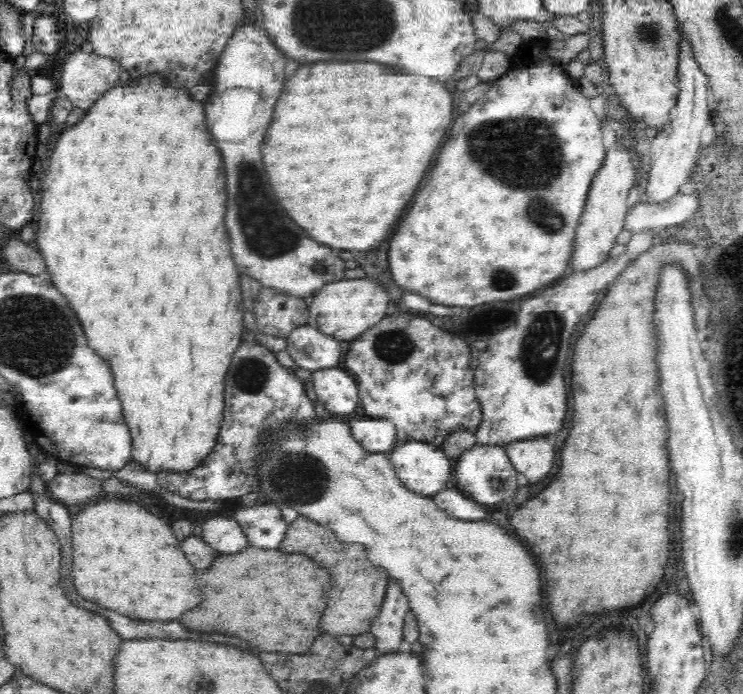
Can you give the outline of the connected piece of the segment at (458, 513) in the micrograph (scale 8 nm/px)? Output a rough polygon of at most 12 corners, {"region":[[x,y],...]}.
{"region":[[455,488],[442,489],[432,499],[452,518],[484,520],[480,503]]}

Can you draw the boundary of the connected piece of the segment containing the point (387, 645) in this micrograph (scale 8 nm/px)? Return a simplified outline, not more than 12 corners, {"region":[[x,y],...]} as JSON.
{"region":[[390,584],[372,621],[374,650],[398,654],[410,607]]}

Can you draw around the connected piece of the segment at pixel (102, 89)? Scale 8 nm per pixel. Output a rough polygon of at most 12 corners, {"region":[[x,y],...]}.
{"region":[[74,52],[60,78],[74,108],[86,113],[120,82],[118,62]]}

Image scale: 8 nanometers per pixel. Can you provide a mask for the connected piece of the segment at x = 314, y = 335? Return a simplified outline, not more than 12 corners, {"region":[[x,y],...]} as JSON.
{"region":[[310,325],[296,328],[286,351],[311,373],[338,368],[342,344]]}

